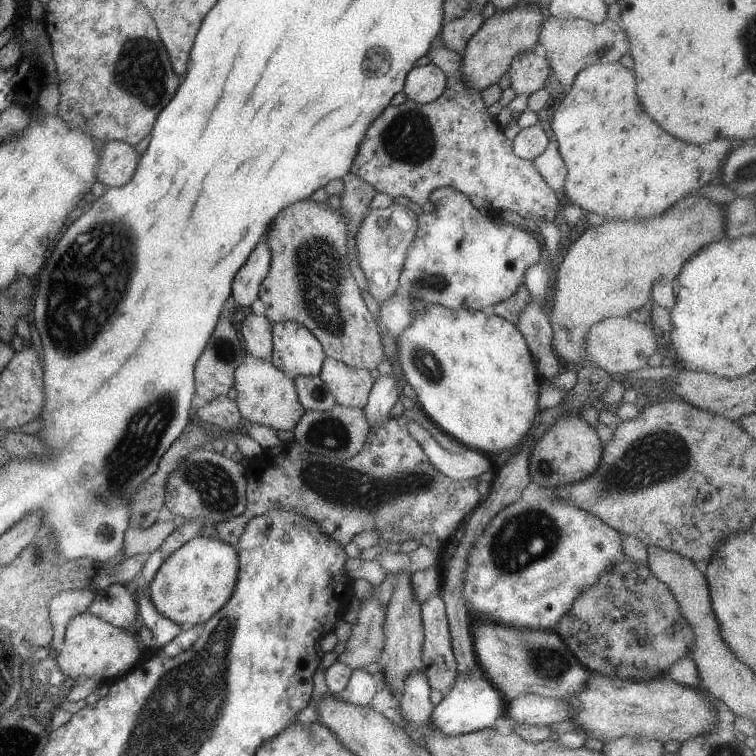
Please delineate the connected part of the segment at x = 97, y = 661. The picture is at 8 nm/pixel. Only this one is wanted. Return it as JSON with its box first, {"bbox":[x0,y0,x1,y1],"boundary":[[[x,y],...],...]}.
{"bbox":[56,611,142,682],"boundary":[[[85,611],[74,616],[66,627],[62,648],[57,652],[56,656],[57,668],[58,671],[62,670],[63,674],[70,676],[70,678],[98,676],[103,682],[112,682],[126,674],[140,662],[142,649],[142,643],[136,634],[128,634],[124,629],[103,621],[98,615]]]}

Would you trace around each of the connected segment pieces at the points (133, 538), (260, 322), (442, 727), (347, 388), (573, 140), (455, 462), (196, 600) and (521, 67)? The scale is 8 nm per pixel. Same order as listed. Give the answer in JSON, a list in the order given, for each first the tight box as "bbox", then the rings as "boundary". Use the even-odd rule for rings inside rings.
[{"bbox":[123,520,176,559],"boundary":[[[157,520],[152,526],[138,530],[128,526],[124,535],[123,553],[125,559],[139,553],[153,553],[163,541],[176,530],[174,520]]]},{"bbox":[240,310,273,361],"boundary":[[[255,310],[242,323],[240,334],[246,355],[270,361],[273,353],[273,322]]]},{"bbox":[431,674,507,736],"boundary":[[[457,674],[452,690],[433,708],[431,726],[442,735],[458,736],[491,727],[504,714],[507,700],[485,674],[478,677]]]},{"bbox":[319,357,374,409],"boundary":[[[326,357],[319,377],[326,383],[338,405],[351,409],[366,406],[374,378],[369,370],[357,369]]]},{"bbox":[551,62,732,221],"boundary":[[[619,62],[583,68],[575,76],[572,89],[554,113],[551,127],[567,168],[562,197],[583,208],[586,214],[594,212],[608,220],[640,221],[642,218],[664,214],[686,195],[717,182],[732,146],[730,140],[714,140],[702,146],[692,146],[676,140],[674,136],[668,136],[668,132],[664,132],[644,112],[644,108],[640,108],[640,100],[636,96],[636,78],[632,71]]]},{"bbox":[408,422,495,480],"boundary":[[[417,422],[408,423],[410,435],[422,446],[434,468],[454,480],[476,479],[480,474],[495,468],[493,459],[482,451],[467,448],[458,454],[447,453],[435,438]]]},{"bbox":[148,536,239,627],"boundary":[[[196,536],[163,559],[154,579],[148,582],[156,610],[176,624],[201,627],[214,616],[234,592],[239,560],[236,547],[222,539]]]},{"bbox":[508,51,550,97],"boundary":[[[541,51],[521,53],[511,62],[508,72],[510,86],[513,87],[517,95],[529,97],[544,87],[550,69],[548,59]]]}]

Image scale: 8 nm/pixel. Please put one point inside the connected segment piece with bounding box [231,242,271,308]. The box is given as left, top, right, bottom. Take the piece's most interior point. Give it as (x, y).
(246, 289)

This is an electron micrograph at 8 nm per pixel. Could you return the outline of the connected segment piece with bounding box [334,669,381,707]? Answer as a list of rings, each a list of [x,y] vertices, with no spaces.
[[[353,669],[346,688],[335,697],[346,702],[365,707],[381,689],[380,677],[368,673],[365,669]]]

